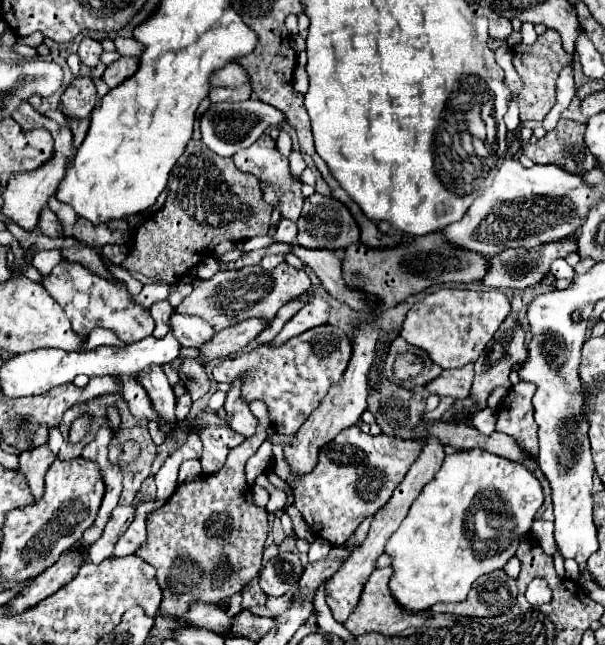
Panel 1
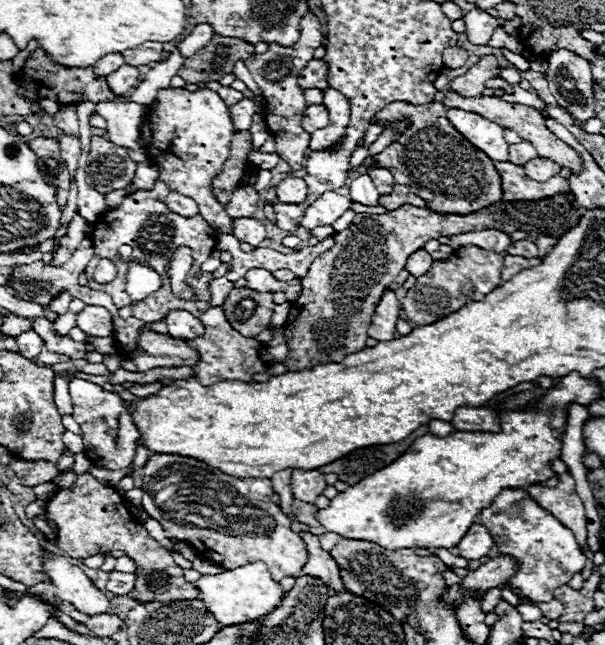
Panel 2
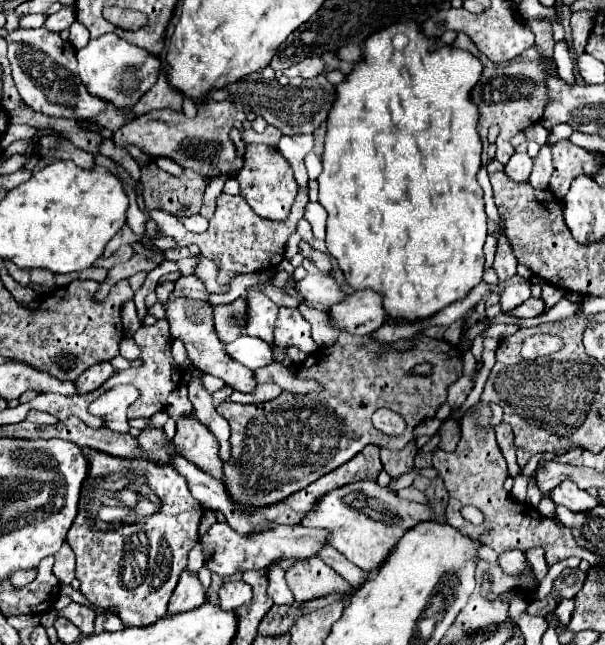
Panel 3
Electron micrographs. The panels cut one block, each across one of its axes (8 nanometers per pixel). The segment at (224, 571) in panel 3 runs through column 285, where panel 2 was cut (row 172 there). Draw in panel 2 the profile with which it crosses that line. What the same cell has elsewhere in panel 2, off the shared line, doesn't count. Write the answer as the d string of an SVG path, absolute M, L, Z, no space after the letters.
M534 158L530 162L524 164L526 176L530 176L532 180L550 180L550 176L556 176L560 172L560 164L556 164L550 158Z

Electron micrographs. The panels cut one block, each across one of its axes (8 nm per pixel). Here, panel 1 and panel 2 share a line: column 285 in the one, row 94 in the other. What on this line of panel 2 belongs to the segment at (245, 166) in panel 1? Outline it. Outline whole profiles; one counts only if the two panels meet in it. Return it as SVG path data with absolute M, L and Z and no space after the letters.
M160 88L156 94L154 106L148 108L148 112L144 116L144 124L140 126L142 146L146 150L146 156L152 160L152 164L158 164L158 178L164 184L168 184L174 192L194 198L200 204L200 214L218 234L232 234L232 228L234 228L232 218L228 216L226 208L216 202L214 192L212 192L212 180L214 180L214 176L218 176L224 160L228 158L232 134L234 134L234 128L232 128L232 120L228 116L228 108L214 90L188 92L182 88Z

